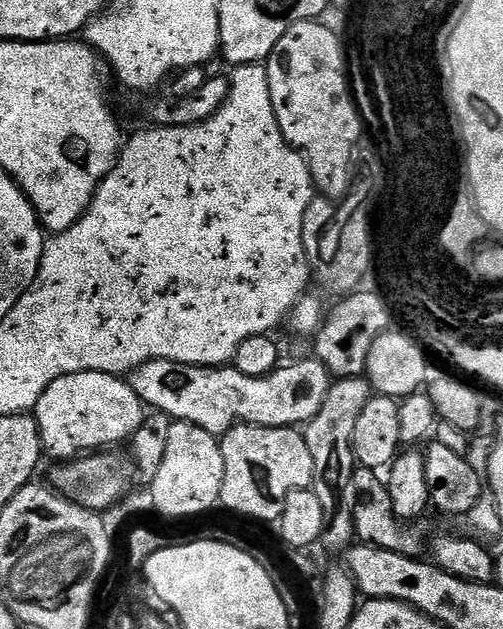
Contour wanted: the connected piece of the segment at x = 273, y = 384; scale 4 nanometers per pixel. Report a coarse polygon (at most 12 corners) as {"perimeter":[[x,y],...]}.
{"perimeter":[[313,355],[268,377],[149,361],[128,375],[143,406],[221,438],[288,429],[332,384]]}

